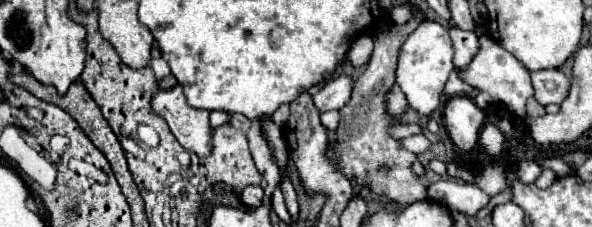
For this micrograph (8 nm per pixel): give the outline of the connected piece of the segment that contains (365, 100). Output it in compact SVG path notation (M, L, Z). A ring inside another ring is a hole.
M418 17L408 19L406 25L388 25L382 27L372 39L374 39L374 51L368 61L366 71L356 79L352 99L346 107L340 109L340 127L338 127L338 143L332 145L330 155L338 161L340 169L348 179L356 179L360 185L368 185L372 191L386 195L388 199L396 199L400 205L410 205L414 201L424 201L426 187L418 181L418 177L412 173L412 163L416 161L416 155L400 147L400 139L394 139L388 133L388 127L394 125L396 117L388 113L386 109L386 93L396 83L396 63L398 63L398 51L408 39L408 35L422 23Z

